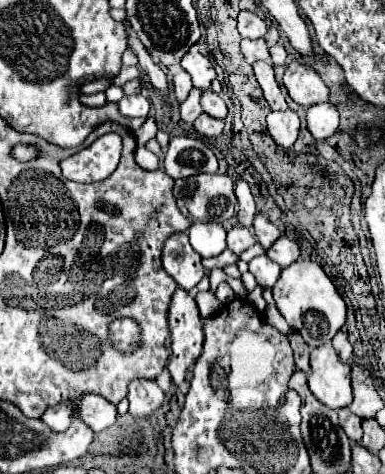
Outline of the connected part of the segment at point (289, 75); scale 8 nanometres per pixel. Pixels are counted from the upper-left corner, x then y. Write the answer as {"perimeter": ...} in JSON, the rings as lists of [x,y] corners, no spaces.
{"perimeter":[[[296,59],[290,61],[286,67],[284,87],[288,89],[288,95],[302,107],[328,101],[328,87],[320,79],[320,75],[312,67]]]}

